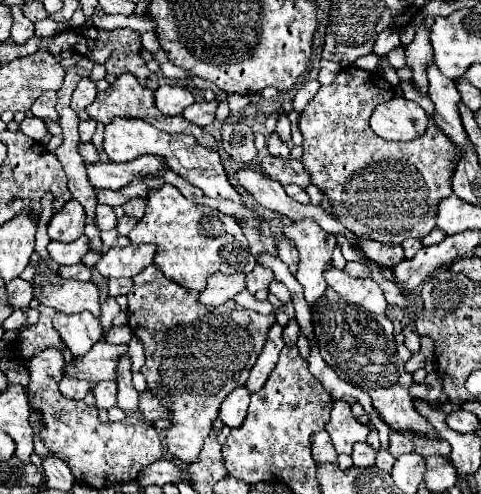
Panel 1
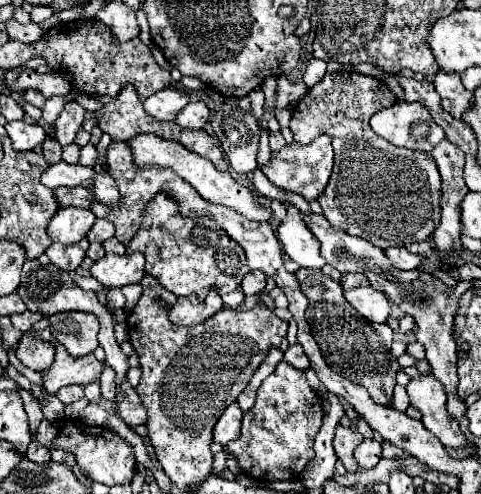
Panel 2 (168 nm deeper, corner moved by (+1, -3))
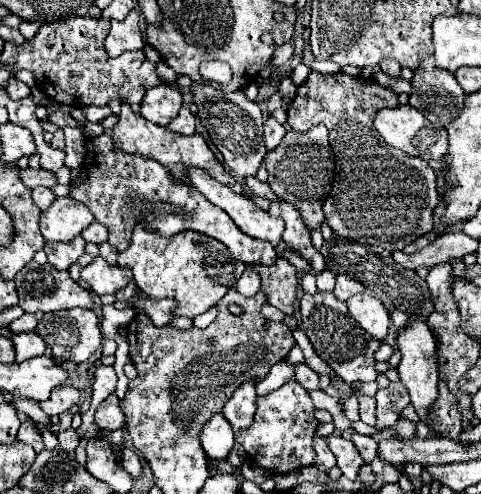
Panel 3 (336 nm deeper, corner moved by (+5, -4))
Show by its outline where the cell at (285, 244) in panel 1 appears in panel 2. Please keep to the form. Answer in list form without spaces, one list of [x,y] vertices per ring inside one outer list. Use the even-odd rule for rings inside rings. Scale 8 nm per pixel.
[[[303,267],[297,271],[297,279],[301,283],[303,295],[309,299],[307,305],[307,323],[311,327],[311,333],[323,353],[323,359],[327,365],[337,371],[339,375],[345,375],[353,383],[359,383],[369,391],[369,395],[381,403],[387,405],[393,387],[395,387],[395,375],[397,375],[397,359],[391,355],[391,343],[393,343],[393,331],[387,323],[371,323],[365,317],[361,317],[343,297],[343,287],[323,275],[321,271],[309,271]]]

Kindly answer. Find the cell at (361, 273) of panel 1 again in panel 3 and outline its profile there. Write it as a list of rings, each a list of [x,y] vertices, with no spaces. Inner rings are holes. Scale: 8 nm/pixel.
[[[343,274],[337,276],[337,284],[335,284],[335,290],[333,294],[339,298],[339,300],[347,300],[351,298],[353,294],[359,294],[359,292],[365,292],[365,286],[353,278],[347,278]]]

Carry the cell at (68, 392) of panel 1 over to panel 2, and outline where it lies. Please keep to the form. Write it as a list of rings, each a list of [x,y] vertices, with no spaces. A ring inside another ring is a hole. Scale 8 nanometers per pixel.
[[[67,385],[67,387],[61,387],[57,391],[57,399],[63,401],[63,405],[69,405],[69,403],[81,399],[81,397],[83,397],[83,387],[81,385]]]

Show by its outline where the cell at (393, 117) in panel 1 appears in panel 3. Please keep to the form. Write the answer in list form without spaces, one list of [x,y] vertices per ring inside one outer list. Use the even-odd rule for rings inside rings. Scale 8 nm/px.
[[[409,104],[405,106],[397,106],[397,108],[383,108],[377,112],[375,120],[373,120],[377,132],[383,136],[383,140],[411,156],[419,156],[431,164],[435,162],[441,162],[443,156],[447,154],[447,146],[449,146],[449,140],[447,140],[447,130],[439,124],[433,124],[429,122],[421,112],[417,112],[415,108],[411,108]]]

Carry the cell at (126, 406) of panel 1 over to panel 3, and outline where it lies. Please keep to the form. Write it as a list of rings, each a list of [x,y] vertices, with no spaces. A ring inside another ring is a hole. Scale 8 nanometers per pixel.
[[[29,262],[27,266],[23,266],[21,272],[17,272],[15,276],[15,286],[17,286],[17,294],[19,294],[19,306],[25,312],[53,312],[53,310],[67,310],[67,308],[93,308],[93,294],[85,288],[81,288],[71,276],[69,272],[59,272],[57,268],[53,268],[51,264],[37,264],[37,262]]]

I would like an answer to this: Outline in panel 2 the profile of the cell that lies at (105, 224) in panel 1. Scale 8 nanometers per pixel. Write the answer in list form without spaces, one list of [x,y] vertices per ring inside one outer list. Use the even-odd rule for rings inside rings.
[[[97,219],[97,221],[95,221],[95,225],[91,227],[91,231],[89,231],[87,239],[89,239],[89,241],[103,243],[103,241],[111,239],[113,235],[115,235],[115,227],[113,227],[113,223],[109,223],[107,219]]]

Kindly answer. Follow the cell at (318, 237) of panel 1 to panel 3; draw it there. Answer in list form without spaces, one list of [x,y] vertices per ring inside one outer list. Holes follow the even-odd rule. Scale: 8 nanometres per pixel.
[[[273,202],[269,206],[269,214],[285,220],[283,242],[291,250],[295,250],[297,254],[301,254],[311,264],[311,268],[315,272],[321,272],[325,268],[325,260],[323,260],[321,252],[311,244],[309,228],[303,224],[297,208],[293,208],[293,204],[289,204],[289,202]]]

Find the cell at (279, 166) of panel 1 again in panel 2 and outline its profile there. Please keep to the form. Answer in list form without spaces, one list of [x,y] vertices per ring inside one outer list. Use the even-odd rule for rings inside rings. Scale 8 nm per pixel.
[[[319,135],[317,141],[309,145],[297,145],[295,141],[291,145],[285,145],[281,151],[273,153],[271,161],[267,167],[263,167],[263,173],[267,179],[277,185],[279,189],[293,191],[305,197],[305,201],[315,201],[327,187],[329,175],[333,169],[333,147],[331,147],[331,137],[329,135]]]

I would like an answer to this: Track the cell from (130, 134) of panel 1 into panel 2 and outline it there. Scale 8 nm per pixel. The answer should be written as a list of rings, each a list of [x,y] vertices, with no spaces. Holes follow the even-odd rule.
[[[139,135],[139,137],[135,137],[133,141],[129,141],[129,145],[131,145],[131,149],[133,149],[133,157],[135,157],[135,163],[139,165],[139,167],[149,167],[149,165],[157,165],[157,167],[169,167],[169,169],[173,169],[179,177],[183,177],[187,183],[191,183],[193,185],[193,189],[197,189],[197,193],[203,197],[203,199],[207,199],[207,201],[211,201],[211,203],[221,203],[221,205],[225,205],[225,207],[231,207],[231,209],[235,209],[237,213],[241,213],[243,217],[247,217],[247,219],[251,219],[251,221],[257,221],[257,223],[269,223],[273,217],[271,217],[271,211],[269,209],[265,209],[265,207],[261,207],[257,201],[255,201],[255,197],[253,197],[253,193],[247,189],[247,187],[243,187],[243,185],[239,185],[229,173],[223,173],[223,171],[219,171],[209,159],[203,159],[201,155],[197,155],[197,153],[193,153],[193,151],[187,151],[183,145],[179,145],[177,141],[165,141],[165,139],[161,139],[161,137],[155,137],[155,135]]]

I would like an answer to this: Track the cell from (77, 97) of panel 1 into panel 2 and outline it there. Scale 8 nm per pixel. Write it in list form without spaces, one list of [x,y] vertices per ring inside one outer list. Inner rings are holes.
[[[75,101],[67,103],[63,107],[63,111],[59,113],[59,117],[55,121],[55,139],[63,147],[73,143],[77,129],[83,125],[83,115],[85,115],[85,109],[79,103],[75,103]]]

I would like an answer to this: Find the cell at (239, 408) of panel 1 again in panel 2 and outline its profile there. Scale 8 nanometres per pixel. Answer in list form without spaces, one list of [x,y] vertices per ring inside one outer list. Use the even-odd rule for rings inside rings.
[[[237,403],[229,405],[213,429],[213,441],[225,447],[229,441],[237,439],[237,435],[241,431],[241,417],[243,417],[243,413],[241,413],[239,405]]]

